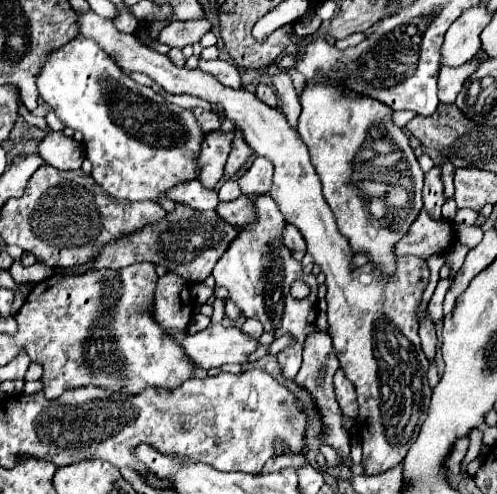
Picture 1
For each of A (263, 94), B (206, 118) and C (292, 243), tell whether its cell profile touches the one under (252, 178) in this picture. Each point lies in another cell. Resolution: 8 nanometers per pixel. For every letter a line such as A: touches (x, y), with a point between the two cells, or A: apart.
A: apart
B: apart
C: apart

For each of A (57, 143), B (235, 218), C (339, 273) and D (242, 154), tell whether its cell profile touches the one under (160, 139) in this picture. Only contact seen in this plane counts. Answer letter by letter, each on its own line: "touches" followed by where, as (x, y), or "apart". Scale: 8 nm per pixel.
A: touches (83, 150)
B: apart
C: touches (106, 52)
D: apart

